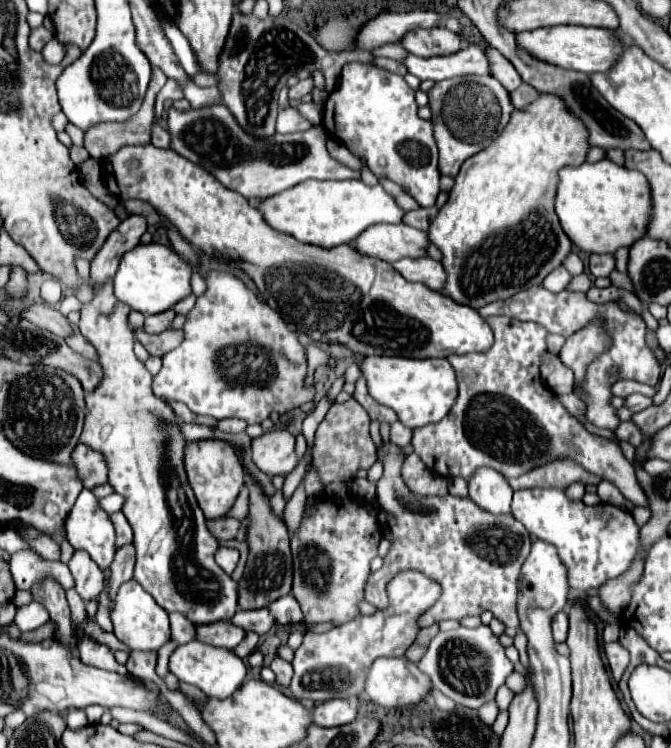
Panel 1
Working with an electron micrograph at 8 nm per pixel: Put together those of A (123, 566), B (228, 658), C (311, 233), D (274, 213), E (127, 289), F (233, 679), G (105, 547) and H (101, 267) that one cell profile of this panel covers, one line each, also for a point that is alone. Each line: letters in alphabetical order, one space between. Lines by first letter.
A
B F
C D
E
G
H

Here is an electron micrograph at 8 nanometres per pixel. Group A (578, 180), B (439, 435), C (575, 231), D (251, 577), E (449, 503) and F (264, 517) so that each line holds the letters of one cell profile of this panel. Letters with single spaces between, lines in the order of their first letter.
A C
B
D F
E

